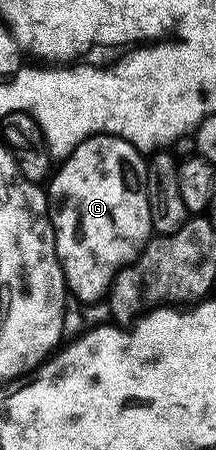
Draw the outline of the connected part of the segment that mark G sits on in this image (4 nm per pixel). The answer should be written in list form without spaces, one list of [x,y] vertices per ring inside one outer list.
[[[96,133],[94,137],[88,137],[83,143],[79,143],[79,147],[75,147],[75,151],[71,151],[71,155],[60,162],[61,170],[59,170],[59,165],[59,168],[52,174],[51,180],[48,182],[47,200],[51,206],[51,220],[53,222],[53,234],[57,240],[59,263],[63,267],[63,275],[65,276],[68,292],[82,303],[97,301],[100,297],[102,300],[108,294],[110,287],[112,287],[119,270],[124,269],[126,265],[130,265],[145,250],[145,245],[151,239],[153,224],[151,223],[151,211],[149,210],[149,200],[147,199],[147,187],[145,186],[146,164],[146,158],[141,150],[136,149],[131,143],[127,143],[127,139],[112,137],[106,133]]]

